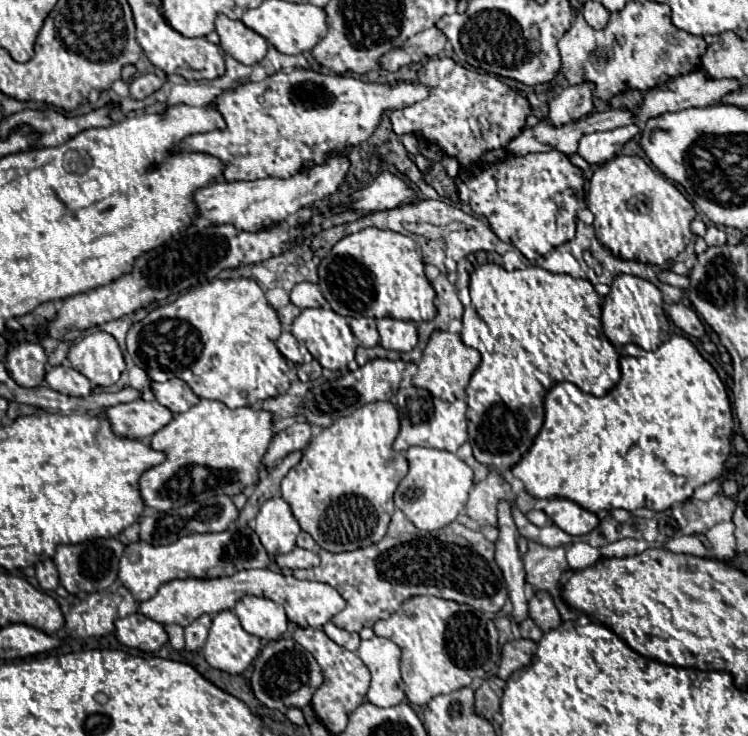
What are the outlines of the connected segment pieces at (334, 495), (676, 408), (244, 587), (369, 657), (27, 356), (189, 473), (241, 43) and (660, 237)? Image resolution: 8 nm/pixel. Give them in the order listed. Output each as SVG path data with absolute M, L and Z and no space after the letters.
M391 401L367 403L355 409L351 415L337 419L331 427L315 435L307 445L301 463L285 475L281 483L283 499L291 505L291 511L299 521L301 529L307 531L321 549L331 553L353 551L379 543L385 537L387 525L395 511L393 493L399 481L407 475L405 455L393 451L393 441L397 437L397 431L399 431L399 415Z
M673 335L655 351L645 351L629 343L623 347L619 361L621 381L605 397L583 393L567 381L547 391L545 423L529 453L511 471L535 499L563 497L591 513L613 509L635 511L643 505L665 511L673 503L691 499L697 487L723 477L725 459L732 450L732 404L719 375L695 345L683 335Z
M245 569L237 571L231 577L221 577L221 579L185 579L185 581L171 581L165 583L155 597L149 601L143 601L139 605L139 611L163 625L167 623L177 623L181 627L187 627L193 623L199 615L209 613L215 615L225 609L233 609L239 599L245 595L255 595L255 597L265 597L275 603L281 603L287 611L287 617L291 623L299 627L323 627L335 613L339 613L345 607L343 597L325 583L317 581L299 581L295 577L285 577L279 571L273 569Z
M373 637L369 641L361 641L357 655L371 673L367 699L377 707L391 707L401 703L405 693L399 673L399 647L389 639Z
M21 343L7 351L5 367L21 387L37 387L43 381L47 355L39 343Z
M201 399L187 413L175 415L167 427L163 427L161 431L153 435L151 447L167 453L167 461L157 467L151 467L149 471L141 475L139 479L141 497L145 505L157 511L169 511L173 507L183 507L185 503L191 503L193 499L207 499L213 495L235 497L243 493L245 487L253 487L259 483L259 475L265 471L263 457L267 453L271 439L273 439L273 413L265 409L255 411L251 407L229 409L227 405L219 401Z
M219 15L215 21L217 35L221 37L221 49L243 65L257 65L267 55L267 41L245 27L241 21Z
M617 155L599 165L589 181L587 207L595 215L597 239L619 259L663 265L675 259L693 237L689 225L695 219L693 205L661 173L637 155Z

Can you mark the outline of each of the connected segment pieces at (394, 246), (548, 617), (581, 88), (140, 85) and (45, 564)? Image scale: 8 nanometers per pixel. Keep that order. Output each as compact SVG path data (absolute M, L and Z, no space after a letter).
M367 227L353 235L343 237L339 243L333 245L331 253L319 265L319 289L323 297L329 301L331 309L343 317L393 317L403 321L431 321L437 313L433 301L435 291L431 283L425 279L423 273L423 259L417 251L417 245L411 237L395 233L395 231L381 231L375 227Z
M535 593L535 597L529 601L529 617L535 621L535 625L545 633L553 627L561 625L561 617L553 605L553 599L549 593Z
M583 81L579 85L571 85L563 89L555 99L549 103L549 119L553 125L565 125L571 119L577 121L593 111L593 83Z
M147 73L147 75L141 75L137 79L131 81L129 85L129 95L133 99L145 99L147 95L155 93L159 87L161 87L161 79L155 75L155 73Z
M45 559L45 561L39 561L35 565L35 571L37 571L37 581L41 585L41 589L45 591L55 591L59 587L59 575L57 575L57 567L51 559Z

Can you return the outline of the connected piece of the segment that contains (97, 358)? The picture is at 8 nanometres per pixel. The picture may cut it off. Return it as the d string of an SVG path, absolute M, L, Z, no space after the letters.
M103 331L89 333L87 337L75 341L69 349L67 359L73 369L77 369L99 387L117 383L121 371L125 369L123 353L117 341Z

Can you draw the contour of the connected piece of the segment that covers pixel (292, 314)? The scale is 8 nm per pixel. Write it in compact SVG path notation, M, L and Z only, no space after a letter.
M289 303L289 305L277 309L279 321L281 321L281 325L283 325L283 331L291 331L291 323L293 323L293 319L295 319L299 313L301 313L301 309L295 307L293 303Z

